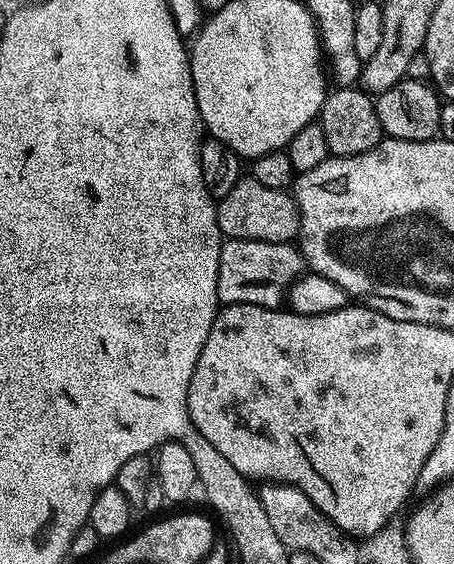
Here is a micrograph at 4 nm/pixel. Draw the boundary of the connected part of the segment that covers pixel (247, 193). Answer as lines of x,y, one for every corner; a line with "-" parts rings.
240,176
237,184
224,198
218,199
215,215
219,231
223,233
224,239
240,238
241,240
261,240
262,242
290,242
294,243
299,237
299,210
295,207
295,199
286,190
277,188
265,188
250,176

